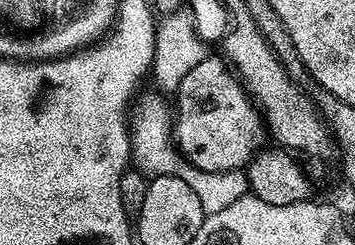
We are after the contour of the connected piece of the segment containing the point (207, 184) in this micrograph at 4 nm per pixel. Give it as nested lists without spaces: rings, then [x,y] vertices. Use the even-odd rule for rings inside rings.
[[[155,92],[144,94],[138,102],[135,100],[128,113],[130,155],[133,164],[151,178],[179,177],[184,179],[184,183],[188,183],[188,187],[192,187],[192,191],[196,191],[196,195],[200,199],[200,207],[204,207],[206,214],[224,211],[224,207],[236,203],[236,199],[247,196],[250,193],[250,181],[245,172],[237,169],[227,173],[202,171],[186,160],[177,144],[172,140],[171,106],[170,109],[166,106],[164,99],[166,97],[161,92]]]

